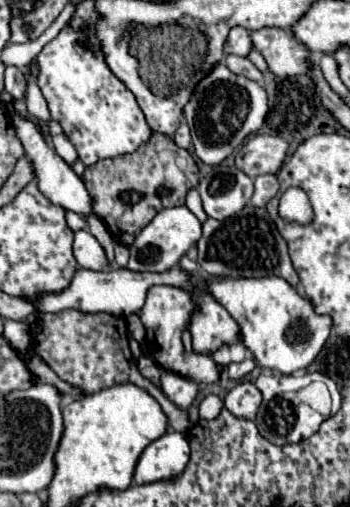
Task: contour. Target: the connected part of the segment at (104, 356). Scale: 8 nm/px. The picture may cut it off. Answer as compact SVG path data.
M63 310L55 314L43 314L37 324L33 324L33 342L35 342L35 352L51 366L51 370L65 380L67 384L79 388L81 396L95 394L103 388L121 384L121 382L133 382L141 384L141 388L149 390L149 394L161 404L163 412L169 418L169 424L177 432L187 432L193 428L193 422L189 420L187 410L181 410L175 402L171 402L161 390L153 388L149 380L145 380L139 370L135 360L129 358L127 350L121 344L121 332L123 332L125 318L117 318L111 314L83 314L77 310Z

